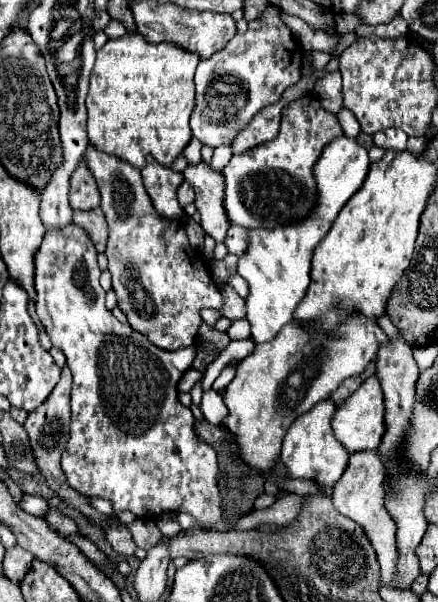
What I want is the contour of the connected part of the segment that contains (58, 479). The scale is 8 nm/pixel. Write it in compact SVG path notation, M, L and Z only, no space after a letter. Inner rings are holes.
M67 365L61 369L61 379L59 383L55 385L55 389L51 391L51 395L47 397L47 401L43 401L43 405L39 405L39 409L35 409L33 413L29 413L27 421L25 421L25 431L29 433L29 439L31 439L31 447L33 447L33 453L35 453L35 461L39 465L39 471L41 475L47 479L47 485L59 493L61 497L65 497L75 509L79 509L85 517L89 517L95 525L103 527L105 523L109 521L115 521L115 519L107 519L103 513L97 513L89 501L79 495L75 489L69 487L67 483L67 477L61 469L61 453L69 441L69 423L71 423L71 409L69 409L69 393L71 393L71 371L67 369Z

